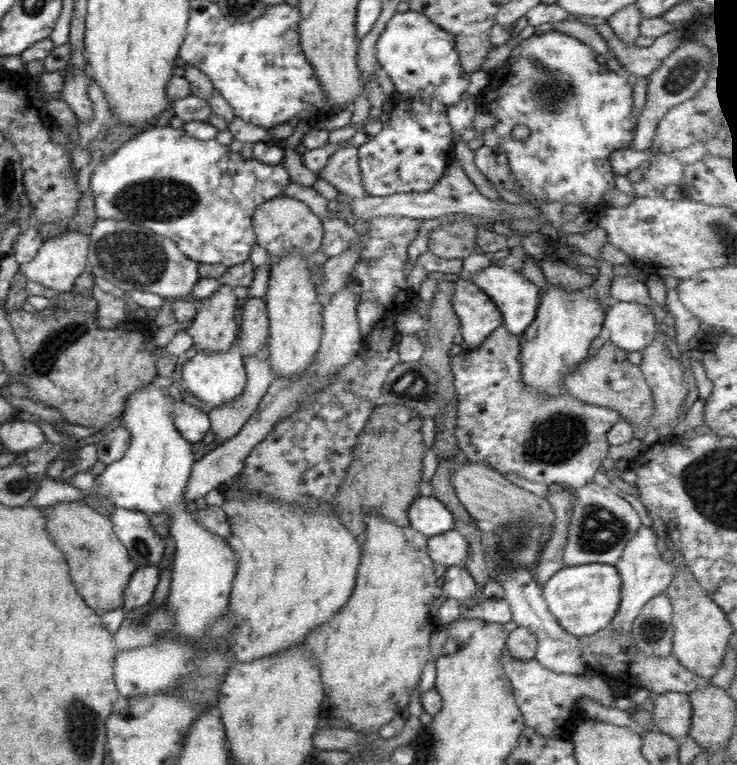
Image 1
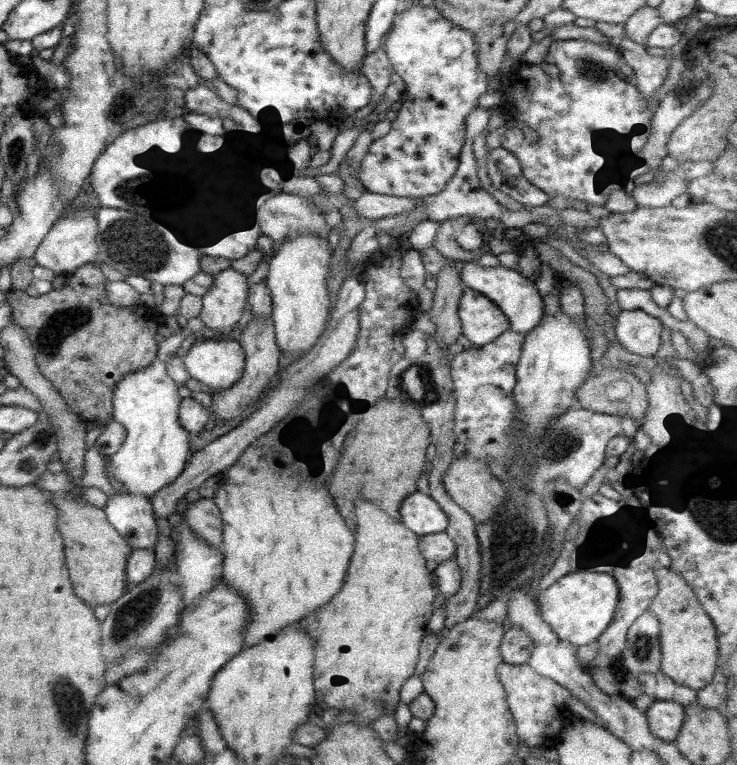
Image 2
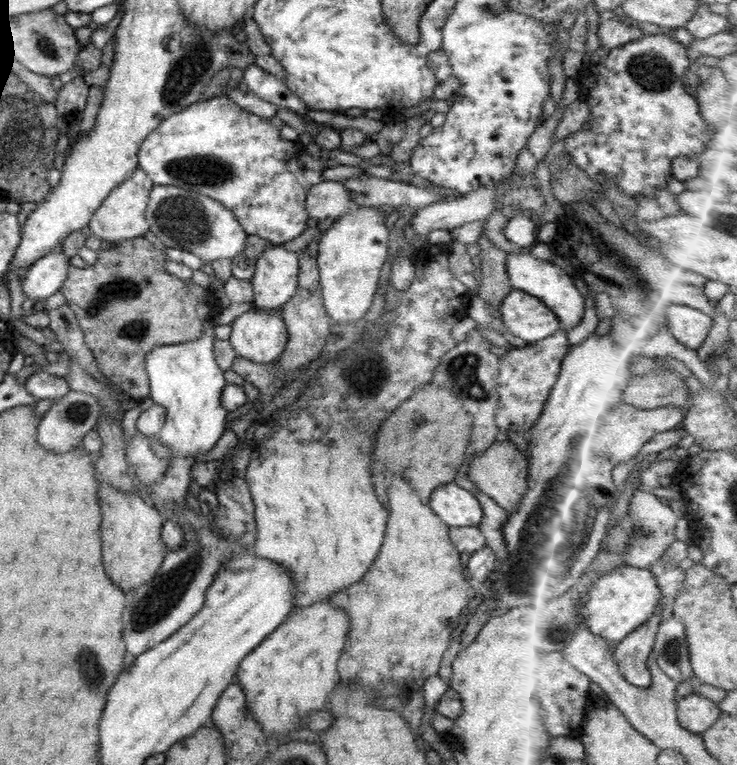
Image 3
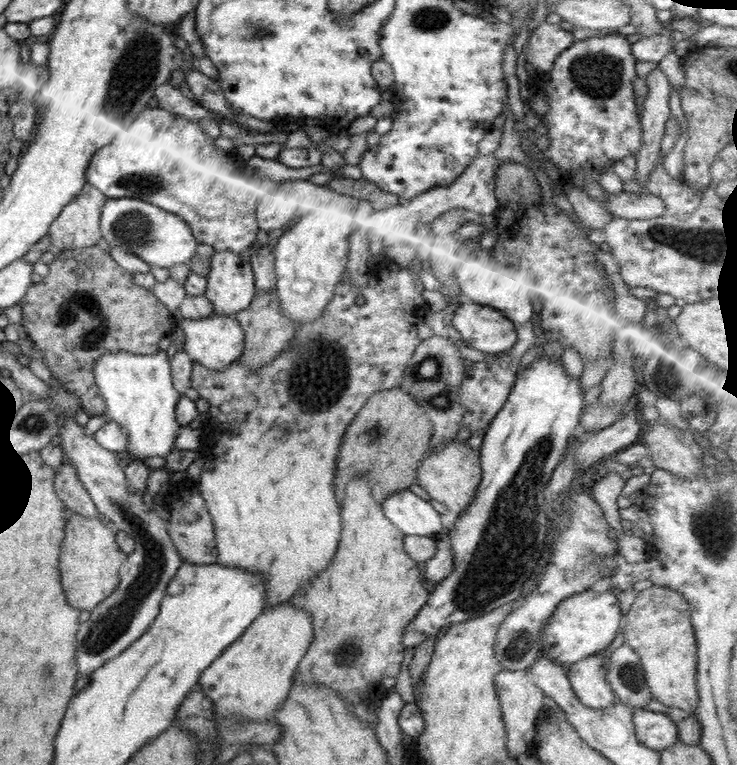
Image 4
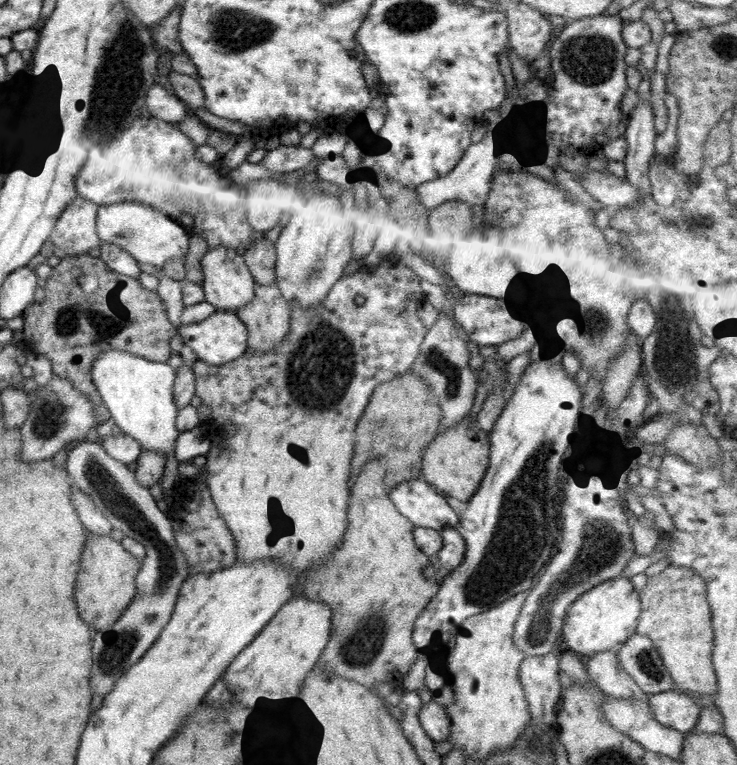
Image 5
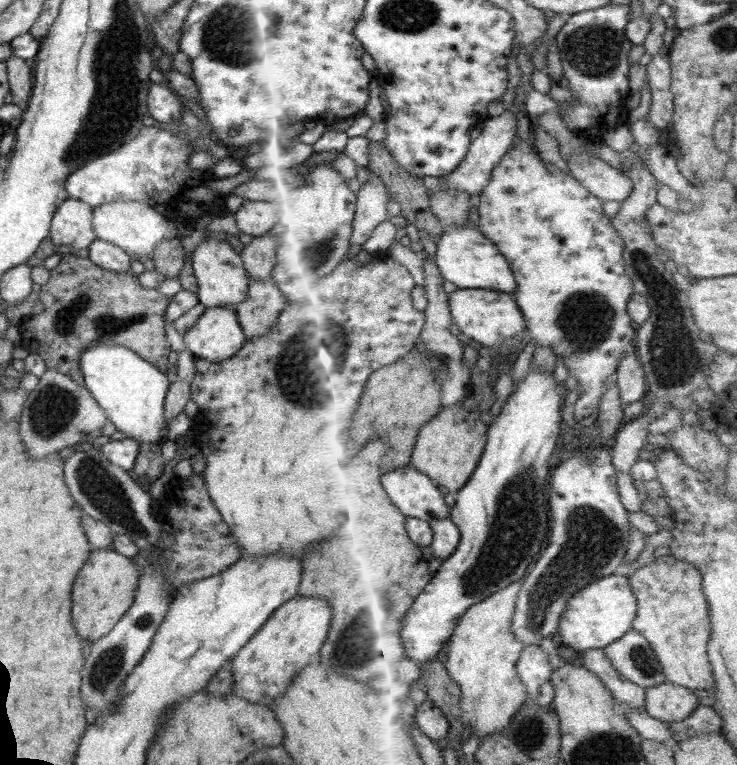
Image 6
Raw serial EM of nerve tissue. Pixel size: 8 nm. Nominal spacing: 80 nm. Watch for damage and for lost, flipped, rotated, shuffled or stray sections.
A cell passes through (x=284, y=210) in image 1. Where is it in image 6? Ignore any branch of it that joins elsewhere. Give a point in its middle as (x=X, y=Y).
(x=253, y=219)

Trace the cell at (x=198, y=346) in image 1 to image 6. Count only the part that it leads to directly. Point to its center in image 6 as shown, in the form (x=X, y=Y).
(x=222, y=280)

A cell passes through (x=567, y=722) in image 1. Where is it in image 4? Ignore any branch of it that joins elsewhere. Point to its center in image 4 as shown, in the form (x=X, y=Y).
(x=521, y=703)

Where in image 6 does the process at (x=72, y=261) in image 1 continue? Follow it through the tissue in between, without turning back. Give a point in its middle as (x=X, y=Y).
(x=72, y=226)

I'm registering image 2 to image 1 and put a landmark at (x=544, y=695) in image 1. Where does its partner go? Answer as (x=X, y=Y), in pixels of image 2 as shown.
(x=534, y=701)

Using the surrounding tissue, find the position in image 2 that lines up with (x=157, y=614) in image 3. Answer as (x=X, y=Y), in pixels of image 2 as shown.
(x=128, y=636)

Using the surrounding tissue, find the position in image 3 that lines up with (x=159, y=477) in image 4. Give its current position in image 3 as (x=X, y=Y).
(x=202, y=463)

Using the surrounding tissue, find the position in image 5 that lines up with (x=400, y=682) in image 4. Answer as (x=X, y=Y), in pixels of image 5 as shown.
(x=419, y=677)

